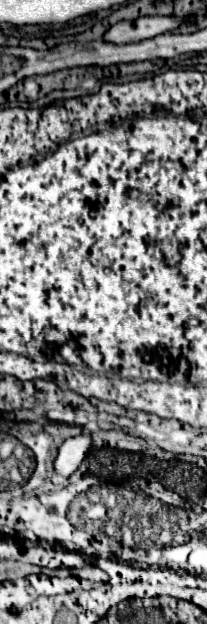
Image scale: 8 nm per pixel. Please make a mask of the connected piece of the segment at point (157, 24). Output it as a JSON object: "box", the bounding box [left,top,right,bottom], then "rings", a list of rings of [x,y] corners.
{"box":[102,16,182,44],"rings":[[[144,16],[136,18],[132,22],[118,22],[112,28],[108,28],[102,36],[104,42],[112,44],[134,44],[140,40],[154,38],[164,32],[172,32],[182,24],[182,20],[170,18],[170,16]]]}

